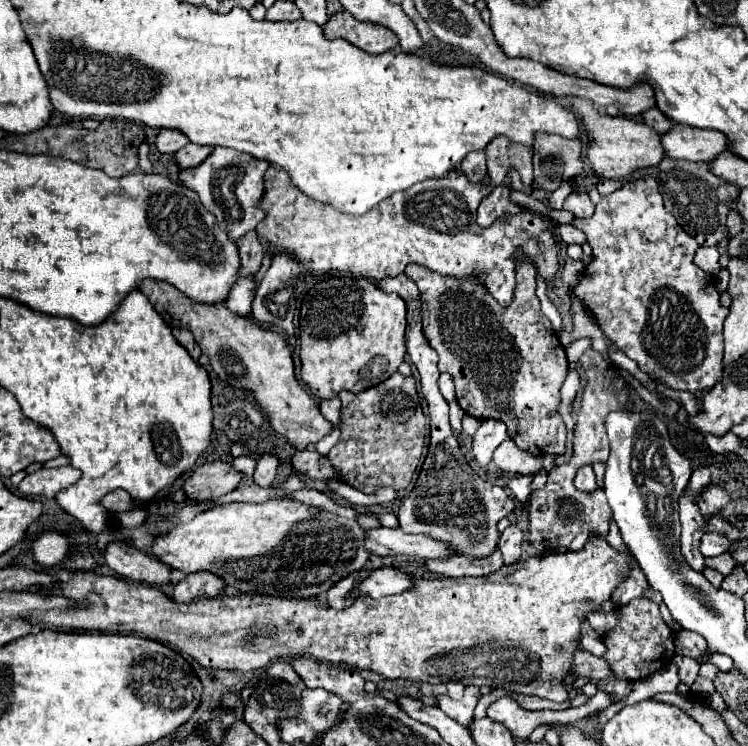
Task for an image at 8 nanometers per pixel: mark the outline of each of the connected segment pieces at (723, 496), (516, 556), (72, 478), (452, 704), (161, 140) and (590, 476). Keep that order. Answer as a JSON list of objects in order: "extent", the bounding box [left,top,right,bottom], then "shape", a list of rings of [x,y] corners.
[{"extent":[698,484,730,516],"shape":[[[710,484],[698,498],[698,506],[700,506],[702,516],[712,516],[720,508],[724,508],[728,502],[730,502],[728,492],[724,492],[720,486],[714,486],[714,484]]]},{"extent":[498,524,522,566],"shape":[[[512,524],[510,528],[506,528],[502,532],[500,542],[498,542],[498,550],[502,552],[502,558],[504,558],[506,566],[520,560],[520,554],[522,554],[522,530],[516,524]]]},{"extent":[20,466,82,498],"shape":[[[62,466],[62,468],[42,468],[38,472],[28,474],[20,482],[20,492],[24,494],[40,494],[46,498],[54,498],[62,488],[70,488],[80,480],[82,472],[78,472],[72,466]]]},{"extent":[436,686,480,728],"shape":[[[466,686],[464,696],[460,700],[452,700],[446,694],[436,696],[436,706],[446,712],[450,718],[454,718],[456,722],[460,722],[462,726],[470,728],[470,724],[474,722],[474,708],[480,700],[480,690],[476,686]]]},{"extent":[156,130,188,154],"shape":[[[160,130],[158,138],[156,138],[156,148],[162,154],[174,154],[180,148],[184,148],[188,144],[186,136],[182,136],[182,132],[174,132],[174,130]]]},{"extent":[576,466,596,492],"shape":[[[582,466],[576,474],[576,488],[582,492],[594,492],[596,490],[596,476],[592,466]]]}]

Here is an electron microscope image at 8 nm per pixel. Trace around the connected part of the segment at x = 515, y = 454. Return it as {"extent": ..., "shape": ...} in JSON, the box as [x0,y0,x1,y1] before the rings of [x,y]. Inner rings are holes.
{"extent":[492,438,544,474],"shape":[[[510,438],[494,450],[492,462],[506,474],[536,474],[544,469],[542,457],[522,452]]]}

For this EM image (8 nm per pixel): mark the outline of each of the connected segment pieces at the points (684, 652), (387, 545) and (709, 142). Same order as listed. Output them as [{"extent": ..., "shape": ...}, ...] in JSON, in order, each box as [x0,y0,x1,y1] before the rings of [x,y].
[{"extent":[674,630,706,658],"shape":[[[680,630],[674,638],[674,644],[676,644],[676,654],[688,658],[700,658],[700,654],[706,650],[706,640],[702,640],[702,636],[690,630]]]},{"extent":[364,528,450,558],"shape":[[[370,528],[364,530],[364,548],[376,556],[388,554],[410,554],[410,556],[426,556],[426,558],[446,558],[450,550],[430,536],[412,536],[404,534],[400,528]]]},{"extent":[662,126,728,162],"shape":[[[676,126],[662,134],[666,156],[690,162],[712,162],[718,154],[728,150],[728,140],[718,130],[702,130],[694,126]]]}]

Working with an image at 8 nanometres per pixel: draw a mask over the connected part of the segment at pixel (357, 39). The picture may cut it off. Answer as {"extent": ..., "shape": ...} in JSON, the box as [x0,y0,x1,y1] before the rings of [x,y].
{"extent":[324,10,398,54],"shape":[[[344,10],[336,12],[330,16],[330,20],[324,24],[324,36],[334,40],[334,38],[344,38],[358,46],[364,52],[370,54],[382,54],[386,50],[392,50],[398,46],[398,38],[394,32],[380,24],[370,24],[370,22],[360,22],[346,14]]]}

